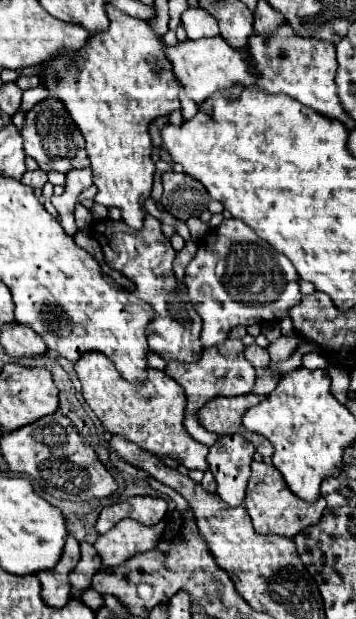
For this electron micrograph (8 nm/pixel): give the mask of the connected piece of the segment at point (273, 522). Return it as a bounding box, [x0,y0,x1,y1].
[244,462,326,538]

